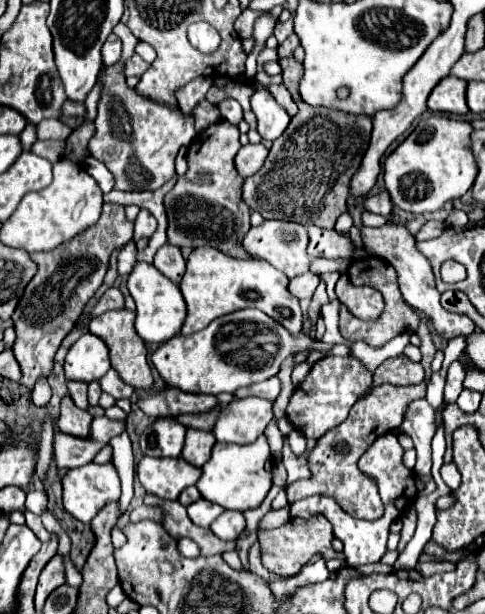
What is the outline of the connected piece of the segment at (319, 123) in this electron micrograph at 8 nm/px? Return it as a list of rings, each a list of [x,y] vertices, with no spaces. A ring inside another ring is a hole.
[[[294,57],[278,59],[278,63],[282,67],[284,87],[298,105],[298,113],[292,117],[286,131],[274,141],[262,169],[254,177],[244,179],[242,199],[250,211],[258,211],[264,219],[282,219],[300,225],[312,223],[322,229],[334,229],[338,215],[346,211],[350,179],[358,171],[368,149],[372,119],[306,105],[298,97],[302,65]]]

